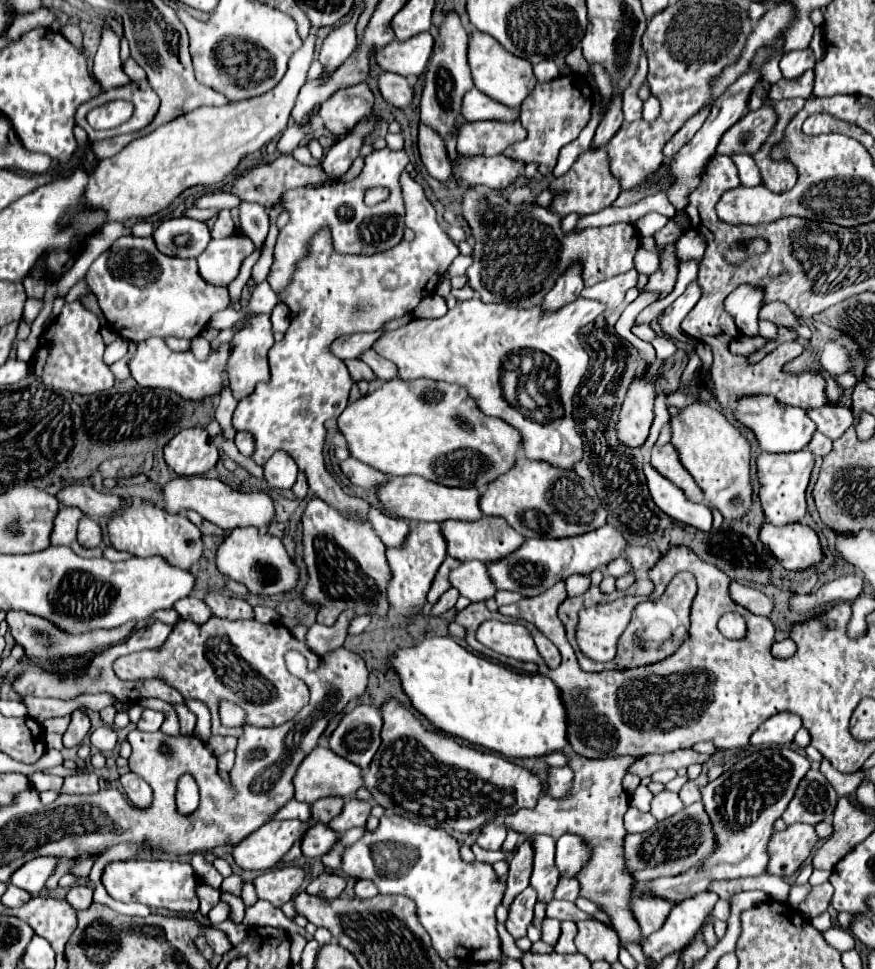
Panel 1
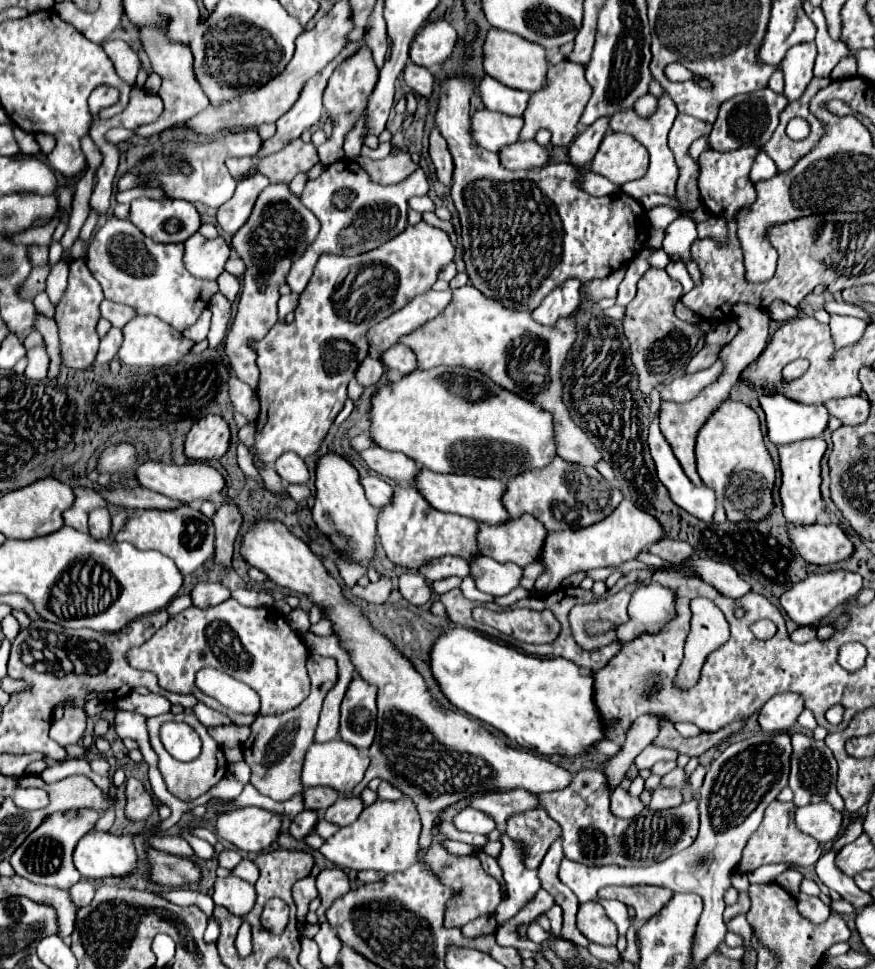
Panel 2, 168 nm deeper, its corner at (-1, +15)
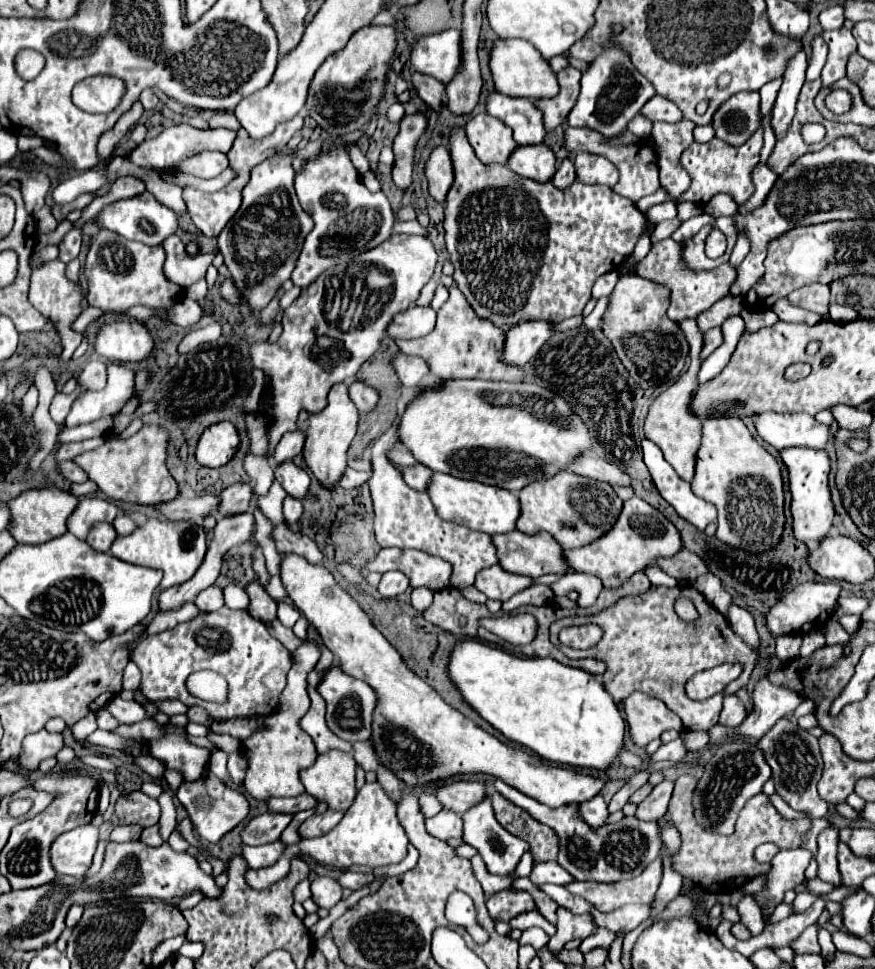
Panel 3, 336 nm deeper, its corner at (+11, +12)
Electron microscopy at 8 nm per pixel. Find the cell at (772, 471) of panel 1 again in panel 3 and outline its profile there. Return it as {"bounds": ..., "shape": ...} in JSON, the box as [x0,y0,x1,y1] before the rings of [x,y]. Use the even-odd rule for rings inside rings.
{"bounds":[781,447,835,543],"shape":[[[791,447],[781,451],[781,459],[789,469],[789,487],[791,487],[791,513],[793,513],[793,529],[795,537],[803,543],[821,541],[829,535],[833,527],[835,509],[829,491],[829,471],[831,459],[825,451],[807,449],[807,447]]]}

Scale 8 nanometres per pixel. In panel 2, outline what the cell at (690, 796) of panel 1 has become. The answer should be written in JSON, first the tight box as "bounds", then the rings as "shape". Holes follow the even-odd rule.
{"bounds":[661,768,687,788],"shape":[[[675,768],[675,770],[671,770],[667,776],[663,776],[661,778],[661,784],[663,786],[671,786],[671,788],[683,788],[683,784],[687,782],[687,774],[685,774],[685,770],[683,768]]]}

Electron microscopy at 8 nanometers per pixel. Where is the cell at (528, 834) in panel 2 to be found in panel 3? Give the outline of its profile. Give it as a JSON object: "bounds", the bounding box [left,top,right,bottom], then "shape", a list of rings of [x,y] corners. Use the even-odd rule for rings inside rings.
{"bounds":[491,791,559,861],"shape":[[[497,791],[491,795],[491,799],[493,799],[495,817],[501,823],[501,827],[507,829],[511,835],[525,839],[531,847],[533,859],[537,859],[537,861],[539,859],[541,861],[557,859],[559,839],[553,829],[535,821],[527,811],[523,811],[517,805],[513,805],[511,801],[503,799],[503,795],[499,795]]]}

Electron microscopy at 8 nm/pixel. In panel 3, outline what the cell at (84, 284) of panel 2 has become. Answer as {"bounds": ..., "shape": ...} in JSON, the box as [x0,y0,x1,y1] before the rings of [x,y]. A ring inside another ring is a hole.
{"bounds":[29,259,83,361],"shape":[[[55,259],[55,261],[47,261],[47,263],[41,263],[37,269],[33,269],[33,275],[31,275],[31,289],[29,289],[29,301],[31,305],[41,311],[43,315],[47,315],[53,325],[57,327],[57,331],[61,333],[61,343],[63,343],[63,353],[59,355],[61,361],[69,361],[71,355],[75,353],[75,349],[79,347],[83,335],[75,333],[71,329],[73,321],[77,319],[77,315],[81,313],[81,287],[77,283],[71,283],[67,277],[65,277],[65,263]]]}

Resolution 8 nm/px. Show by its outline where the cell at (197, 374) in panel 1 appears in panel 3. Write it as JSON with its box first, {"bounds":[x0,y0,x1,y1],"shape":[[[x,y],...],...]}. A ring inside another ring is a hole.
{"bounds":[95,319,153,361],"shape":[[[135,319],[103,323],[97,331],[95,351],[109,361],[141,361],[153,349],[149,329]]]}

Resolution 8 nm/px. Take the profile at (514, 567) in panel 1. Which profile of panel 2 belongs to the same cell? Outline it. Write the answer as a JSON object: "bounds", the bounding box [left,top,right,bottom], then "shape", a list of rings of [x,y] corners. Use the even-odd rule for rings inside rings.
{"bounds":[537,500,665,590],"shape":[[[623,500],[607,520],[599,524],[591,524],[591,528],[579,528],[575,532],[547,532],[547,542],[543,542],[539,564],[543,566],[543,574],[537,578],[539,590],[555,590],[561,582],[577,572],[577,570],[593,570],[605,566],[619,566],[625,560],[633,560],[641,550],[651,546],[653,542],[661,540],[665,534],[659,522],[637,508],[633,502]]]}

